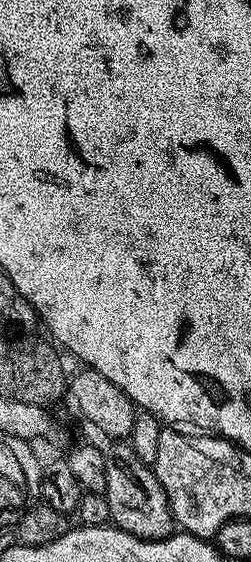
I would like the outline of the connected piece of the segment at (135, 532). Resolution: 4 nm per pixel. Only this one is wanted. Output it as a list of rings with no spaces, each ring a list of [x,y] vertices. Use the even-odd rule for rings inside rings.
[[[116,441],[111,446],[112,448],[104,451],[106,489],[103,493],[104,499],[110,505],[111,522],[139,539],[167,539],[169,535],[173,534],[174,520],[168,498],[158,481],[155,470],[149,464],[143,463],[127,442]]]

